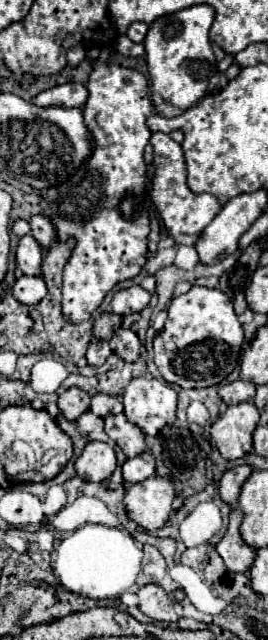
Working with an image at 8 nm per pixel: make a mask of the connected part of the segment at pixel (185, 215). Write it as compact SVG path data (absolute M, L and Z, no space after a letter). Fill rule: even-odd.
M153 133L151 145L155 149L155 161L153 161L155 177L153 177L153 187L149 191L149 199L159 211L159 217L163 219L169 235L179 245L195 245L203 229L221 211L221 205L217 197L211 197L211 193L191 193L191 189L187 187L185 157L179 143L175 143L167 133Z

